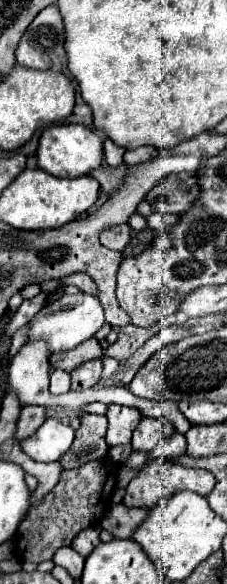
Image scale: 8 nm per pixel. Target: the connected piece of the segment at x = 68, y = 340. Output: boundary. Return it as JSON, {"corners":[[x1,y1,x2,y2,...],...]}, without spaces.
{"corners":[[78,293,78,295,62,295,60,299,42,307,30,321,26,331,26,341,42,339,48,343,48,355,70,351,84,343,86,339,94,337,94,333,104,325,104,311,96,297]]}

